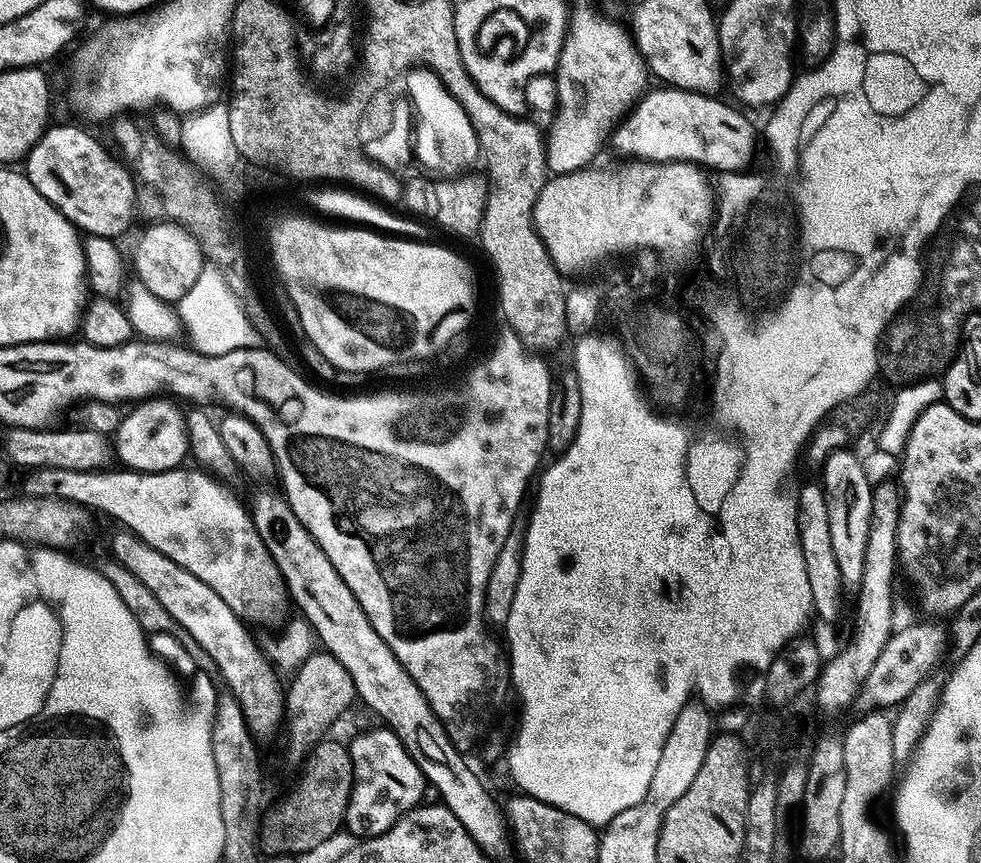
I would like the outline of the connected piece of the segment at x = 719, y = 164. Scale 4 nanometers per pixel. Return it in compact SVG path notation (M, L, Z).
M656 86L645 91L632 105L630 111L615 125L610 136L613 144L622 155L636 162L655 162L657 164L695 164L705 169L716 168L721 172L738 172L749 167L752 151L756 148L758 132L752 129L752 124L739 112L741 109L735 103L727 104L724 100L716 100L715 95L703 92L687 92L671 86Z

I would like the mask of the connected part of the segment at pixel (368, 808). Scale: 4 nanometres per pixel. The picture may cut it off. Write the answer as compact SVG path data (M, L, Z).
M379 727L358 733L348 744L354 762L354 782L344 815L344 828L356 836L352 838L377 836L390 830L425 799L426 781L418 762L410 758L406 746L398 742L391 728Z

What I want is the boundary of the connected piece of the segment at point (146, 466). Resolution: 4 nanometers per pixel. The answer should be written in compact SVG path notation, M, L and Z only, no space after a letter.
M149 398L123 413L120 417L120 425L114 433L114 456L121 460L125 469L134 472L165 472L171 468L181 467L185 463L188 451L188 431L184 425L184 412L176 409L171 404L173 401L160 400L162 398Z

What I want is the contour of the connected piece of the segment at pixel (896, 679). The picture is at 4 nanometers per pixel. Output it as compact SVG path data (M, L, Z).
M924 622L928 624L912 624L904 627L902 630L897 629L891 638L889 638L886 646L883 647L882 653L874 662L873 669L867 675L867 682L863 684L856 700L853 704L853 711L859 715L864 715L867 712L873 711L875 708L887 708L886 706L897 707L902 703L910 692L916 688L919 682L923 681L926 675L939 660L944 646L948 644L948 634L944 628L940 628L934 622Z

